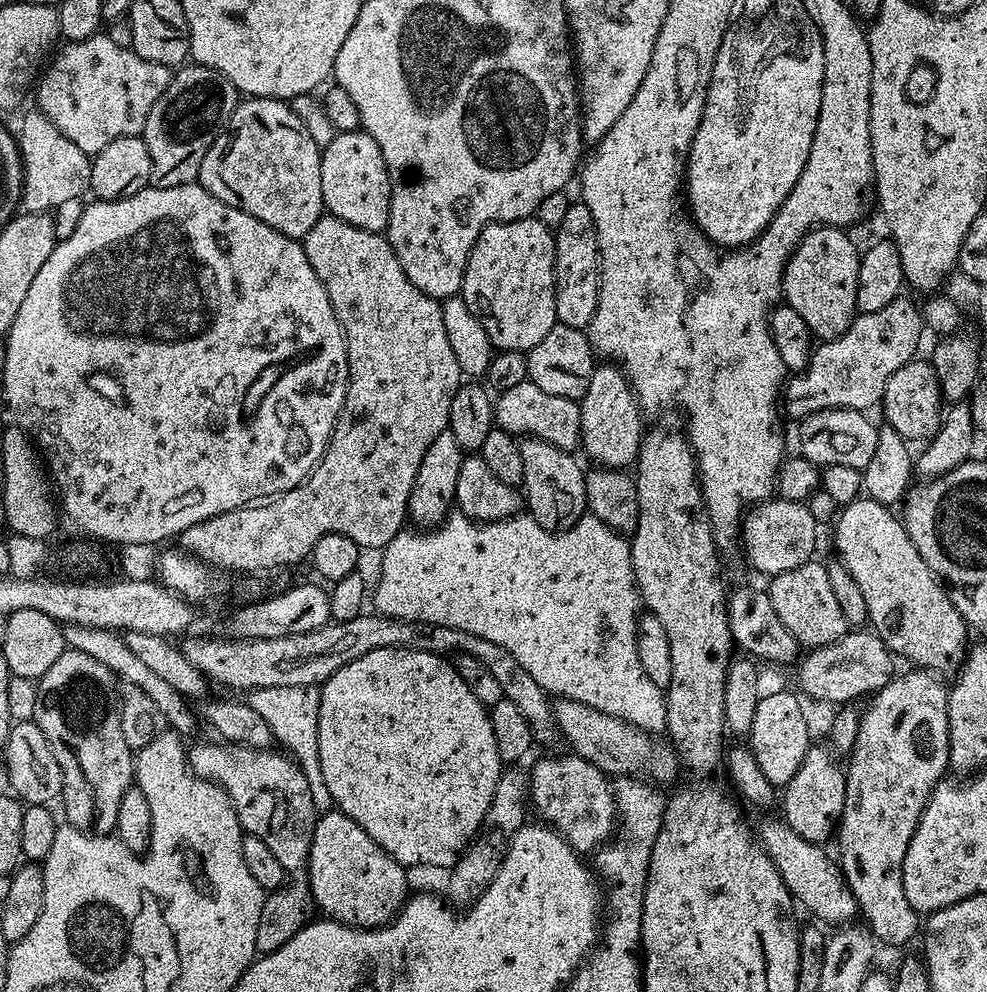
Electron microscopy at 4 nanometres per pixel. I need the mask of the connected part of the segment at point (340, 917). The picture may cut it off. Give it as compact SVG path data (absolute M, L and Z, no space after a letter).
M331 810L319 817L314 830L314 838L310 846L310 858L306 879L312 888L312 899L315 907L320 908L325 917L338 921L339 924L348 924L352 928L380 928L383 924L390 924L396 919L409 895L405 865L400 864L358 822L339 810Z

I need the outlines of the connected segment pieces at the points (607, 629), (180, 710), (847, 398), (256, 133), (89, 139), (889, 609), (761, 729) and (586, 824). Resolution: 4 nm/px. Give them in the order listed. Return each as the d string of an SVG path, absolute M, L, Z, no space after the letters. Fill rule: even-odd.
M459 514L449 515L443 524L431 530L405 530L400 532L382 550L384 556L380 560L380 577L376 580L376 593L371 593L370 600L376 603L375 611L382 616L389 616L395 620L413 620L414 622L434 622L438 626L450 626L458 630L466 630L466 634L478 634L482 638L490 638L490 642L498 642L505 650L510 650L522 667L534 677L534 682L542 686L545 692L556 698L567 698L586 702L586 706L594 706L594 710L602 710L602 714L610 714L619 720L625 720L627 724L633 724L636 728L642 728L646 732L660 734L666 728L666 692L665 689L654 686L650 678L646 678L646 670L642 670L642 662L638 662L638 646L636 645L636 629L638 627L638 611L641 598L636 586L633 574L633 560L631 543L621 534L600 521L596 516L586 514L568 531L552 532L540 526L527 514L517 514L511 520L495 520L489 524L482 524ZM516 536L524 540L524 576L520 572L496 572L492 568L492 560L488 560L488 552L512 552L512 544L516 544ZM512 580L524 580L524 600L520 600L520 608L516 608L516 600L512 600L512 592L508 592L508 584Z
M70 624L64 628L64 643L68 648L78 650L82 654L90 654L90 658L94 658L97 662L102 662L102 666L109 668L123 683L125 680L125 685L141 688L154 701L154 706L158 706L161 721L171 731L179 734L181 737L188 738L188 735L195 730L196 720L198 724L198 716L194 708L188 705L191 703L185 696L178 694L178 690L173 690L159 674L153 674L131 652L130 646L126 646L123 635L119 631L107 628L87 628L86 626Z
M907 298L890 302L890 306L877 312L857 315L841 336L817 343L804 371L787 381L782 392L783 411L803 418L827 408L869 410L875 404L877 407L883 401L886 382L917 355L920 331L925 328L921 309Z
M244 98L228 127L206 150L198 183L214 198L266 222L278 234L303 238L325 215L321 148L310 138L299 111L283 100Z
M106 34L73 40L63 46L51 57L35 85L38 111L90 158L110 146L114 138L141 135L154 102L162 98L172 80L173 69L167 64L138 58L131 48L110 42Z
M861 498L843 505L834 521L836 528L835 555L844 564L847 571L862 590L869 610L868 621L871 631L882 638L888 651L897 657L905 656L909 665L933 674L940 672L955 673L964 662L966 649L969 647L970 629L958 614L954 602L950 602L948 589L936 579L935 574L922 562L922 554L910 542L908 532L891 507L879 504L867 498Z
M772 692L769 696L768 693L761 695L758 710L754 710L750 747L763 774L766 774L766 778L775 786L788 784L790 778L798 774L798 766L802 766L802 758L806 758L810 747L808 720L804 717L803 706L800 705L801 697L793 692Z
M567 755L538 761L530 770L528 794L539 817L552 825L576 852L587 854L606 844L615 833L616 795L604 772L581 756Z

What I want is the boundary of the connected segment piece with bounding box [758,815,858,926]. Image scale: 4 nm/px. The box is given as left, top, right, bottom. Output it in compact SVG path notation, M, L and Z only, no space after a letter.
M779 815L768 816L758 828L758 839L764 847L764 852L774 862L778 874L782 874L782 882L788 887L788 893L792 896L797 905L800 904L815 918L821 925L832 924L831 926L848 926L857 919L858 909L856 899L848 885L848 879L840 869L839 863L832 860L823 851L821 845L806 842Z

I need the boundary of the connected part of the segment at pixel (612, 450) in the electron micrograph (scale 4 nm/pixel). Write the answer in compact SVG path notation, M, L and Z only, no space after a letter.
M597 363L594 374L590 378L590 386L586 386L586 394L578 403L582 418L582 426L580 427L582 452L585 452L593 460L591 462L593 465L601 468L631 469L640 455L640 441L646 431L646 425L640 421L642 419L640 406L636 402L636 396L623 372L616 367L615 363Z

